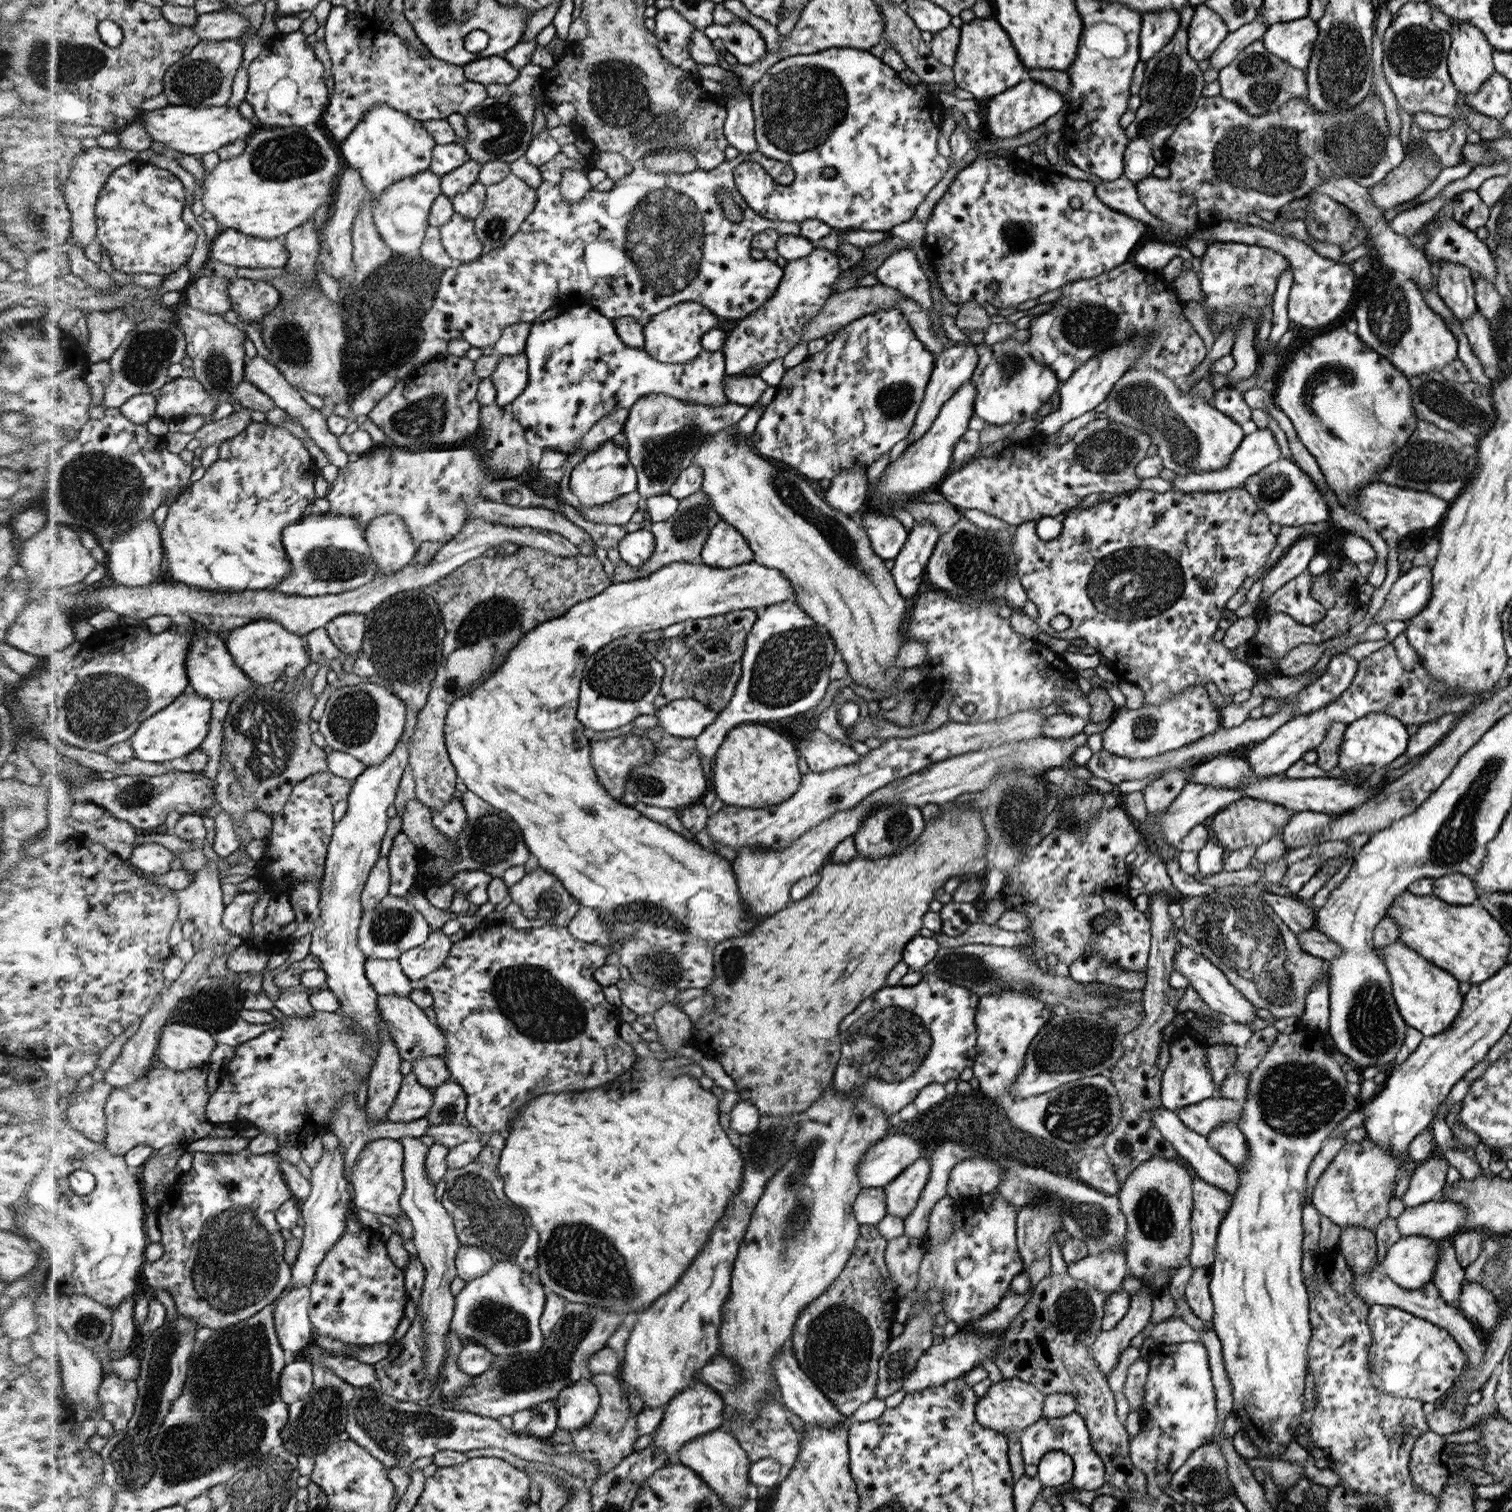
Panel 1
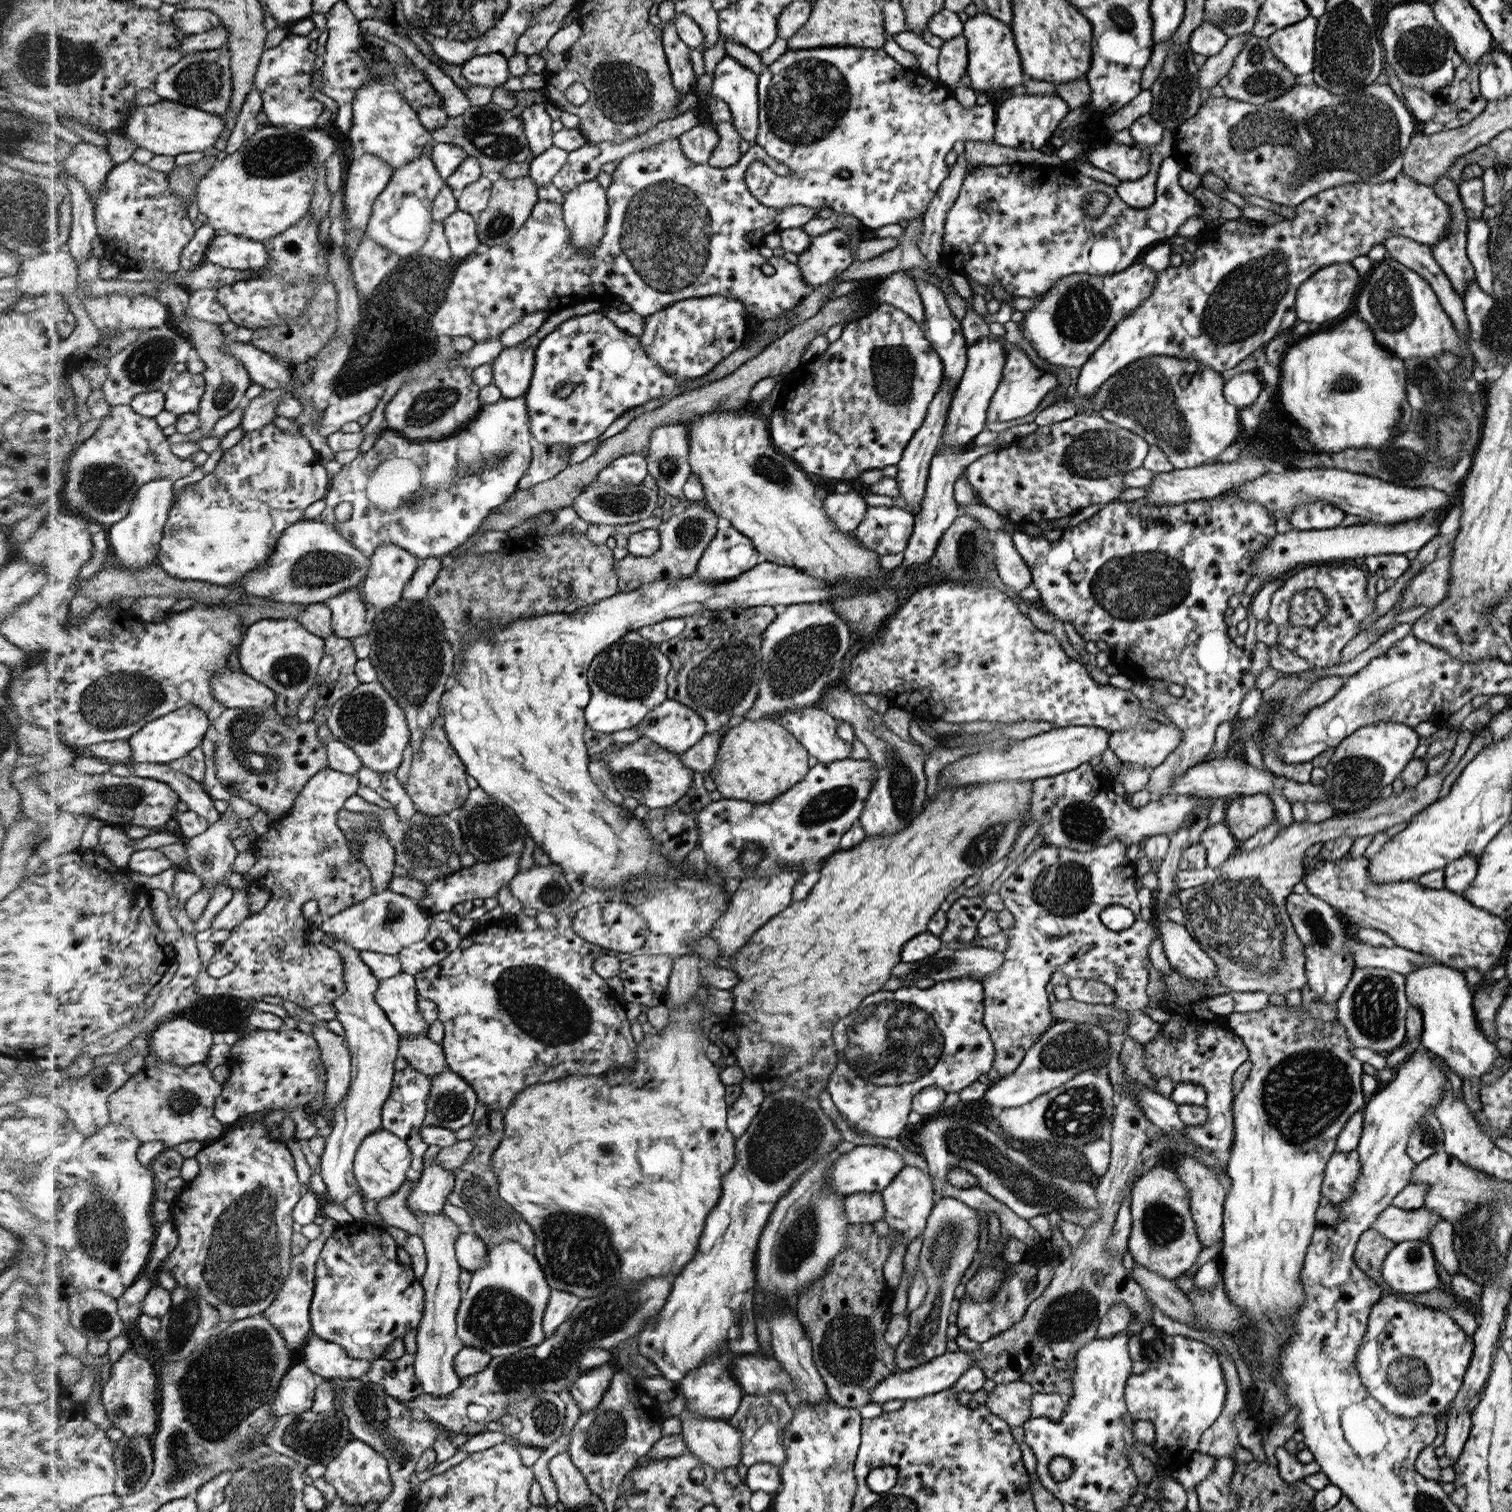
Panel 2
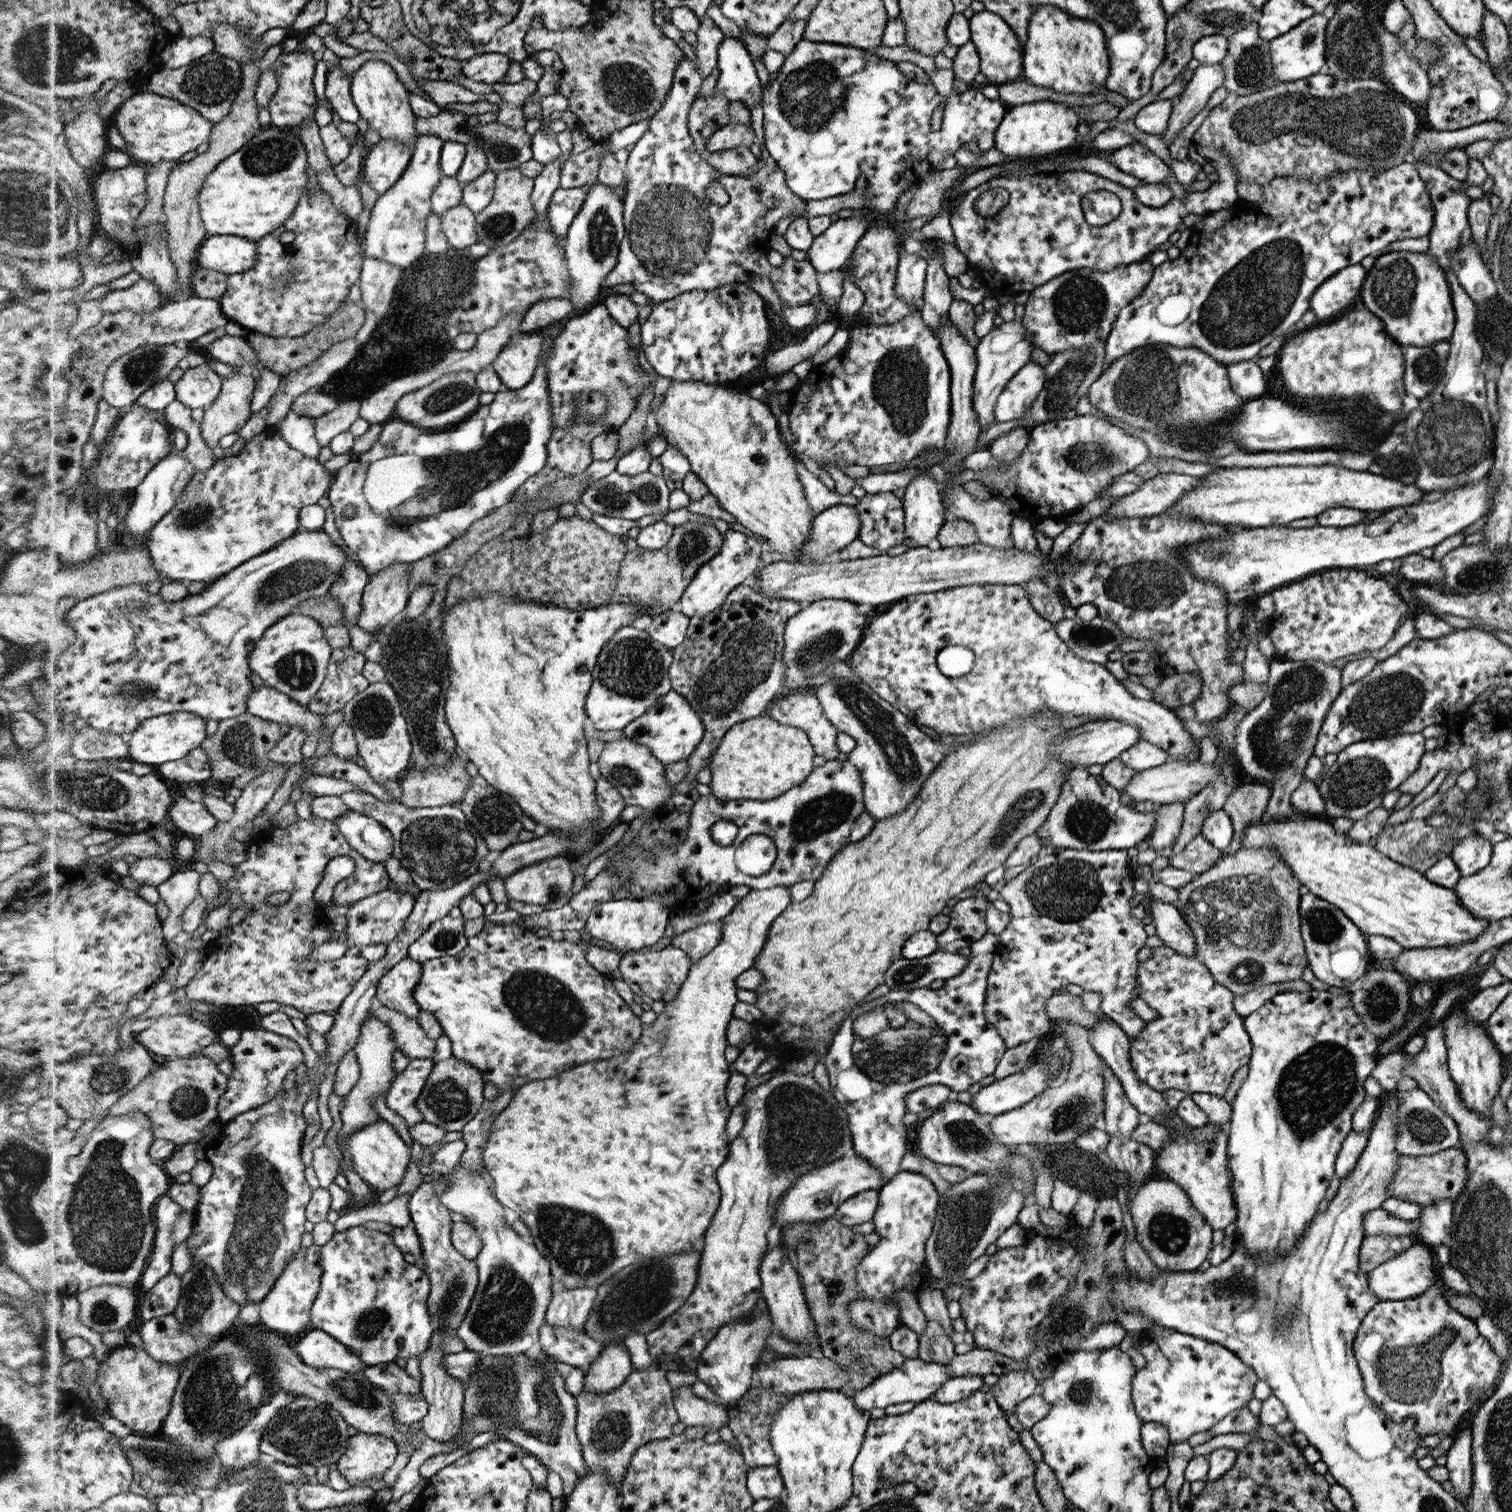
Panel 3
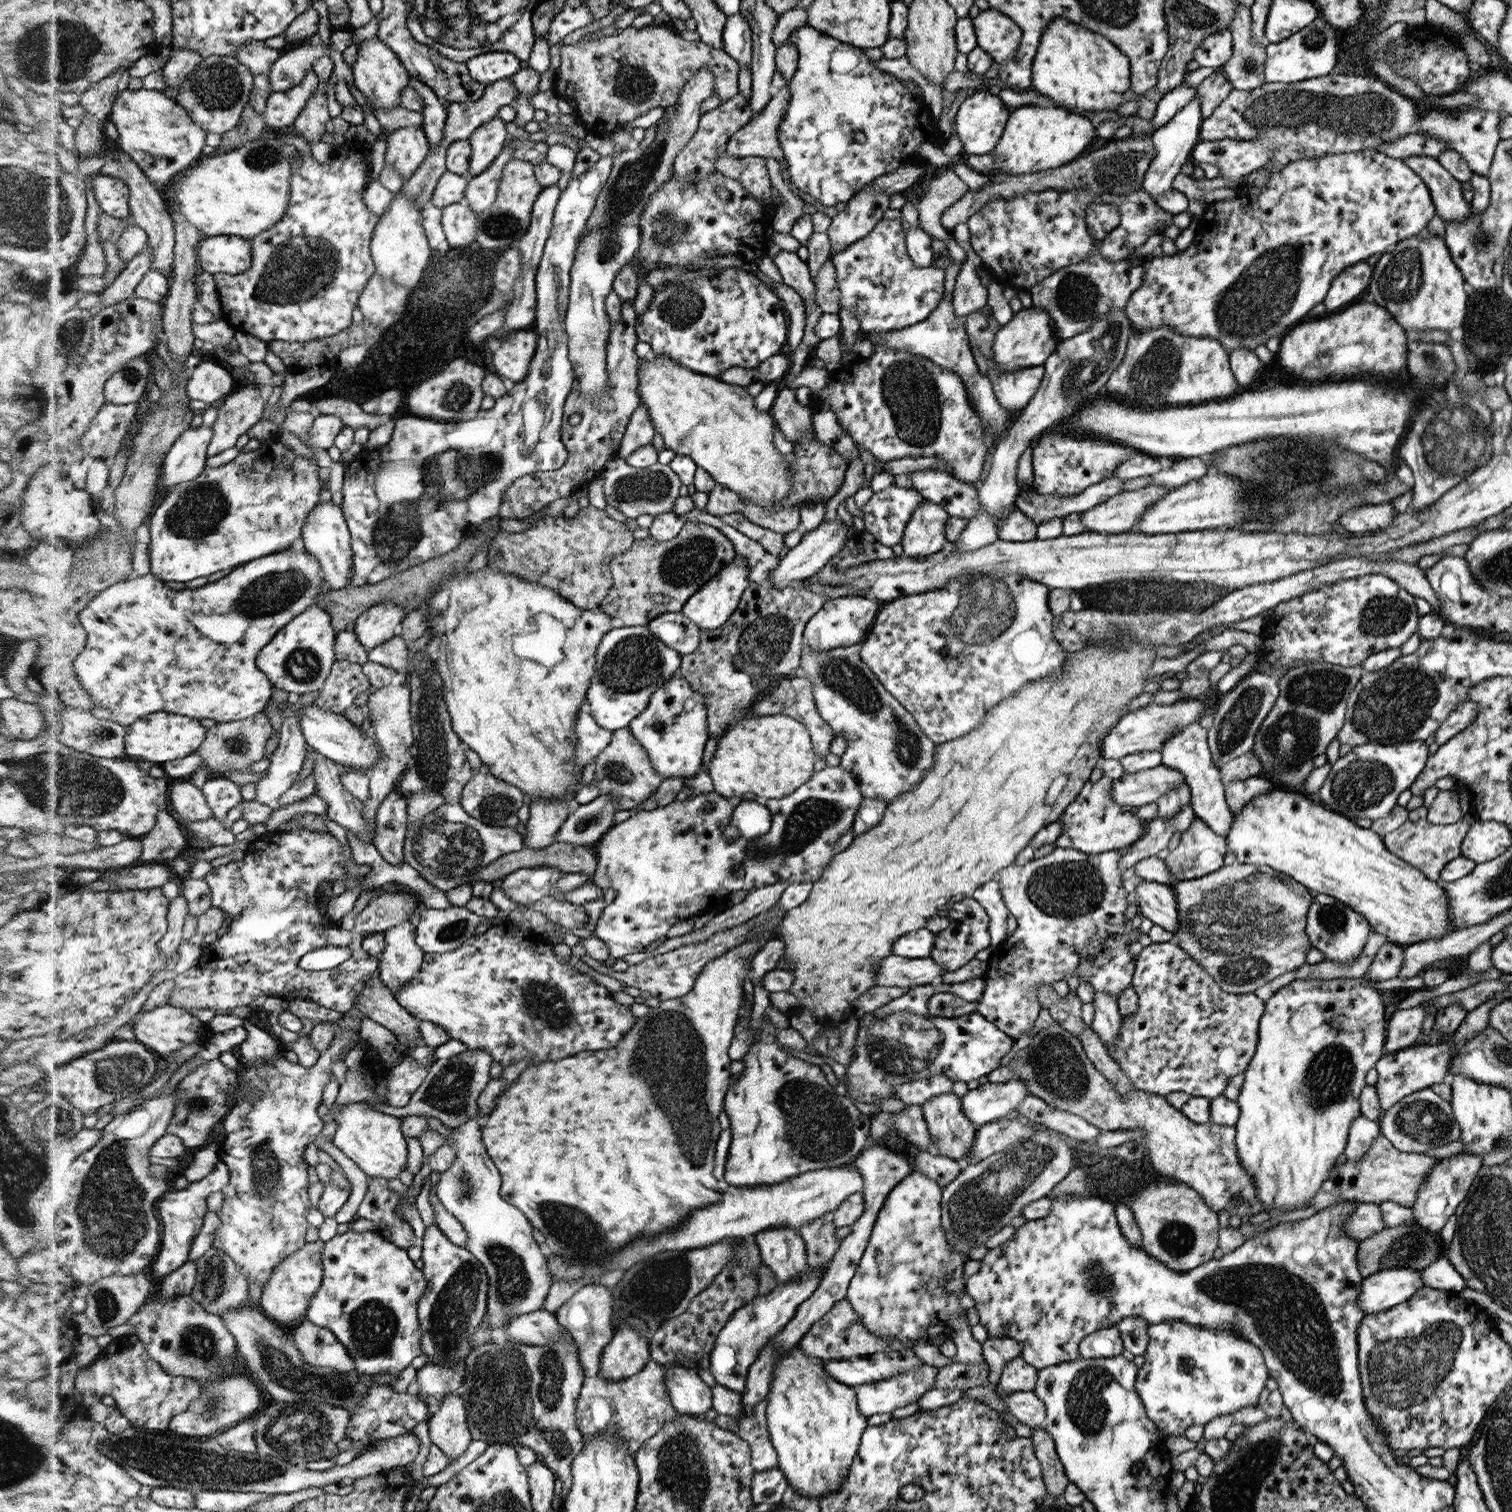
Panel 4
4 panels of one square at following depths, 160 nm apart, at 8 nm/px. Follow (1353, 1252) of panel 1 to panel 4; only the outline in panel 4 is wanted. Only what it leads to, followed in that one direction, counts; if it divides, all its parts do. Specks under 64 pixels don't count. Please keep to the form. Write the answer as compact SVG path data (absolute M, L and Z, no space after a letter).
M1420 1226L1386 1227L1370 1238L1359 1241L1357 1265L1360 1274L1365 1279L1375 1272L1398 1267L1412 1267L1422 1271L1440 1257L1446 1256L1447 1247L1441 1238L1438 1240L1438 1236L1438 1231L1424 1230Z

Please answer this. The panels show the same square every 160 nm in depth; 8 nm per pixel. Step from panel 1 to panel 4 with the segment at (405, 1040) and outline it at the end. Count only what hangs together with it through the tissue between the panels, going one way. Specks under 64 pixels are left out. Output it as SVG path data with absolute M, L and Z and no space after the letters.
M411 920L386 930L386 948L379 957L378 978L392 995L422 971L424 950L417 942L416 926Z

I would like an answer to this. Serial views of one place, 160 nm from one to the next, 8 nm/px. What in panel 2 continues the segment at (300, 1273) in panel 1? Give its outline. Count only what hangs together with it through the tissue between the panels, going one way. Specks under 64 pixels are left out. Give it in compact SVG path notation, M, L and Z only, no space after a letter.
M325 939L326 947L338 951L338 955L344 961L344 982L346 985L346 992L334 1002L333 1006L336 1010L336 1018L342 1024L345 1030L346 1045L351 1054L351 1083L343 1100L340 1104L335 1106L335 1113L333 1114L333 1126L331 1134L325 1138L325 1147L322 1156L319 1158L319 1175L322 1177L324 1184L326 1184L326 1194L323 1198L323 1203L332 1203L334 1205L342 1205L342 1203L350 1198L353 1194L359 1192L359 1183L355 1179L354 1160L356 1151L368 1135L374 1131L382 1128L382 1110L384 1103L387 1102L391 1094L391 1088L395 1082L396 1071L394 1069L394 1062L396 1056L400 1054L399 1042L400 1036L387 1016L386 1010L382 1008L375 1001L375 993L379 991L379 980L371 972L370 966L363 961L362 952L358 949L351 948L350 945L336 939Z

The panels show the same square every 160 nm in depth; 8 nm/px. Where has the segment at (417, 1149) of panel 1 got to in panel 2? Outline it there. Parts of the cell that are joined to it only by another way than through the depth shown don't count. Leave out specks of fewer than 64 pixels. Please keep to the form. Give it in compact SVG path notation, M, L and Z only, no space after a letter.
M415 1216L421 1221L419 1237L425 1248L427 1267L421 1281L425 1289L425 1310L422 1324L417 1328L417 1351L415 1353L415 1375L422 1385L423 1392L434 1396L444 1396L456 1390L461 1378L456 1374L453 1364L455 1356L465 1344L457 1335L456 1317L463 1291L459 1288L461 1266L455 1255L455 1242L460 1229L448 1216Z

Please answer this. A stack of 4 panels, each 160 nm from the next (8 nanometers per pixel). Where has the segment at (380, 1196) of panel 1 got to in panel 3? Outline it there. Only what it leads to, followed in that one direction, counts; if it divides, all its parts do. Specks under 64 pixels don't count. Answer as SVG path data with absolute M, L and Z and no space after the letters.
M383 1119L357 1130L354 1134L349 1134L343 1142L342 1150L347 1152L353 1169L374 1192L383 1192L398 1186L404 1178L411 1158L409 1144L406 1144L396 1129Z

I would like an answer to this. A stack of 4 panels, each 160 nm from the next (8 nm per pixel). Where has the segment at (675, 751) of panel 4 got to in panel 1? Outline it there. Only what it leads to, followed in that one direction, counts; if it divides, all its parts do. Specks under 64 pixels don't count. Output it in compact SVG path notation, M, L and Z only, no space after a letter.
M694 699L673 700L655 711L659 727L653 736L672 735L683 739L695 739L703 735L718 718L718 713Z

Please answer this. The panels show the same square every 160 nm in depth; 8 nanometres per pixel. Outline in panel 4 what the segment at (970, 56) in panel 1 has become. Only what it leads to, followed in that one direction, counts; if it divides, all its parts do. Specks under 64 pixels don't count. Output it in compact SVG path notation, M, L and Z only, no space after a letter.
M995 9L981 11L973 19L978 47L988 52L996 66L1005 64L1022 44L1023 30L1004 13Z

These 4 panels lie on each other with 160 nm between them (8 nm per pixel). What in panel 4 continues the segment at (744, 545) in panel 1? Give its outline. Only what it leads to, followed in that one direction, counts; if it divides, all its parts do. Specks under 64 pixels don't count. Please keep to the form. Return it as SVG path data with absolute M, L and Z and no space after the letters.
M738 556L731 563L724 565L715 575L710 583L696 592L683 608L684 616L687 616L700 630L714 630L722 627L728 617L739 606L739 600L743 596L744 590L749 586L749 566Z

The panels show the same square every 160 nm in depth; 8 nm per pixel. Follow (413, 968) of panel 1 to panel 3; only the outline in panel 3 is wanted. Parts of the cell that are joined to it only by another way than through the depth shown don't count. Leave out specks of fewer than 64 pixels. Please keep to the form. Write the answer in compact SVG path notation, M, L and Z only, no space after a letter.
M444 918L430 924L424 935L420 936L410 947L407 957L420 964L444 956L455 956L467 948L468 939L465 936L466 918Z

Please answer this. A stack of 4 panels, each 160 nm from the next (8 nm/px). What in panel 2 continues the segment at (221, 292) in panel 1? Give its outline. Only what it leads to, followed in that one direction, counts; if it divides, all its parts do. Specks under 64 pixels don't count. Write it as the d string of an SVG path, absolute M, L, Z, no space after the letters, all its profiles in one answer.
M214 289L192 291L188 310L187 316L190 319L200 319L216 324L232 321L229 310L220 302L219 291Z

